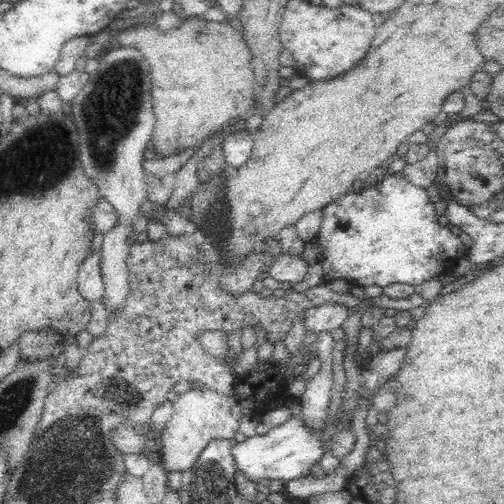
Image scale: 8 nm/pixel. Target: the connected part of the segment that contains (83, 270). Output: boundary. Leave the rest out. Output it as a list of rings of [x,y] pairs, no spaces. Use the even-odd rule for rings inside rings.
[[[91,250],[77,274],[78,291],[90,302],[100,299],[105,291],[102,271],[100,271],[101,265],[101,252]]]

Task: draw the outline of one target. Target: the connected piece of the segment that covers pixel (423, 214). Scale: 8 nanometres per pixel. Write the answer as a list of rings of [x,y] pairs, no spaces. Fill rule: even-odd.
[[[385,173],[383,178],[376,186],[362,189],[357,194],[348,192],[323,209],[324,220],[314,239],[320,252],[318,262],[325,264],[323,282],[344,279],[363,287],[376,285],[384,288],[394,283],[416,286],[431,278],[442,278],[455,268],[460,254],[468,254],[469,249],[452,232],[452,227],[438,221],[434,203],[430,202],[426,189],[411,184],[402,173]]]

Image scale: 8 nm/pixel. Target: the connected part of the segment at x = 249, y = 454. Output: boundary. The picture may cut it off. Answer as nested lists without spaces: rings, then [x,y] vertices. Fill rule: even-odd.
[[[290,417],[282,424],[273,426],[266,434],[257,434],[232,446],[237,472],[244,472],[248,479],[256,483],[280,479],[285,482],[311,476],[312,469],[319,464],[324,452],[330,450],[329,443],[336,430],[340,430],[338,426],[340,424],[336,421],[326,422],[326,426],[319,431],[312,431],[302,417]]]

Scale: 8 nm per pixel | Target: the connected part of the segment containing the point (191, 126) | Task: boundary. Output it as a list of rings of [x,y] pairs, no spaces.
[[[202,16],[183,19],[178,28],[160,30],[148,22],[124,28],[116,40],[121,47],[136,47],[150,63],[152,105],[156,124],[150,138],[154,159],[198,148],[231,118],[243,115],[254,103],[255,72],[250,47],[238,24],[212,22]]]

